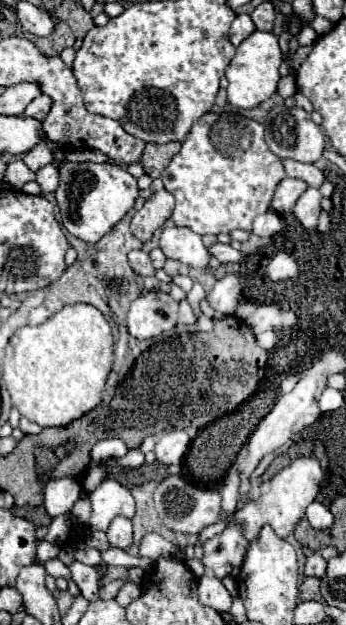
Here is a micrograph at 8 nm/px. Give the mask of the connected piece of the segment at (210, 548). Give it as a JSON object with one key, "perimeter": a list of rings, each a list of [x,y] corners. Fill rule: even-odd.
{"perimeter":[[[229,523],[219,535],[203,543],[203,565],[215,573],[215,577],[229,577],[233,569],[241,567],[249,541],[243,537],[243,527]]]}

